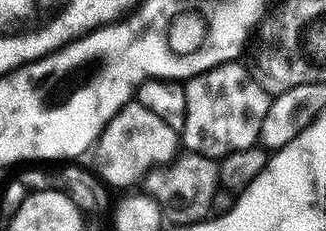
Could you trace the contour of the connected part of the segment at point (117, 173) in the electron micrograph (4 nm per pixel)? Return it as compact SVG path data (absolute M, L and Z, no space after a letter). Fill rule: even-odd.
M130 100L115 117L108 119L103 128L100 138L95 143L95 151L101 157L101 170L99 174L102 179L105 178L113 186L129 186L125 188L133 188L133 186L142 181L145 175L158 166L167 166L172 163L179 154L179 132L175 128L171 128L171 124L166 124L164 120L159 120L159 116L155 116L155 112L143 108L143 104L139 104L136 100Z

